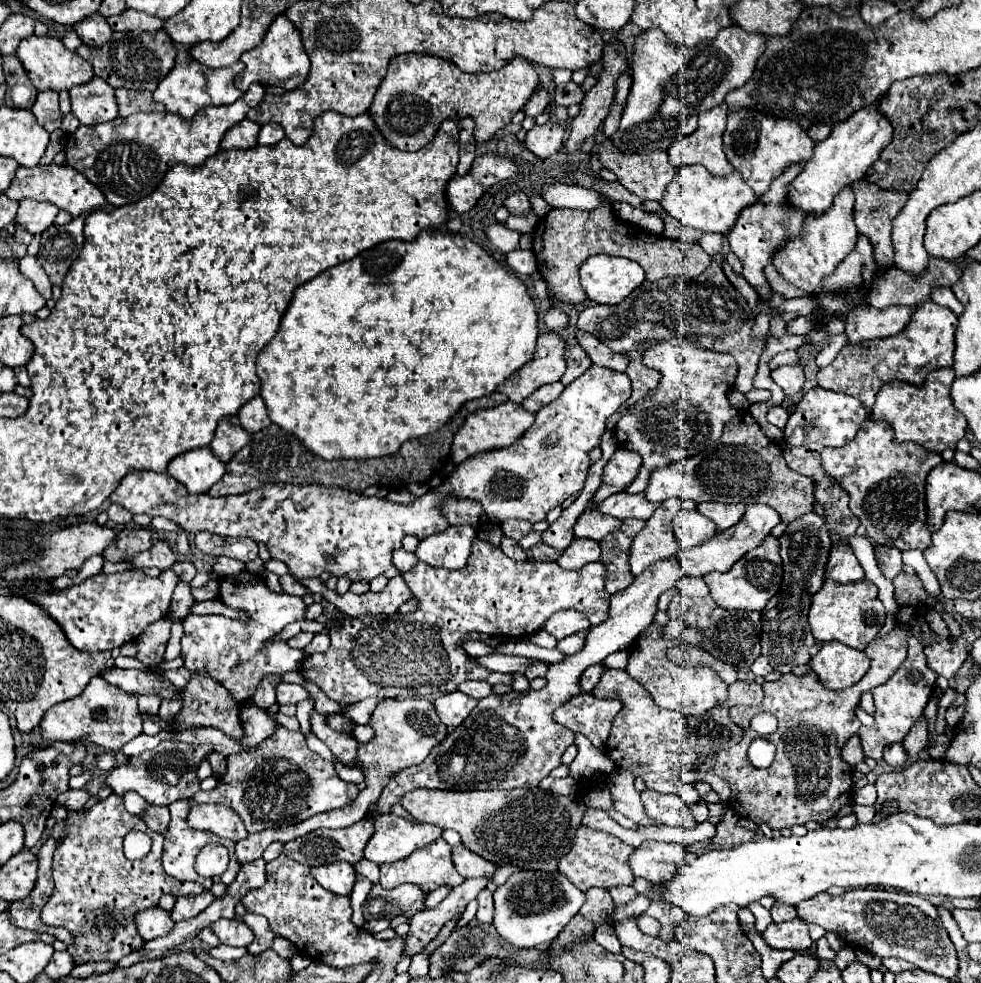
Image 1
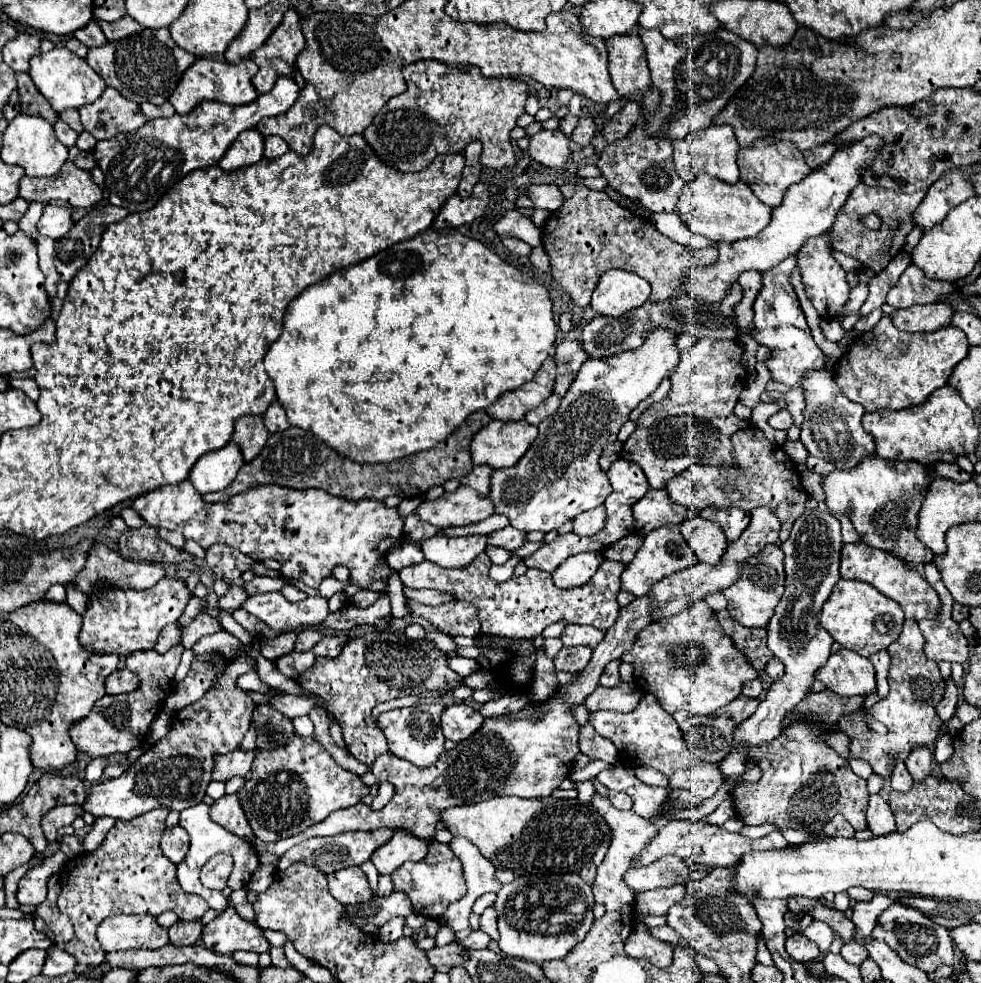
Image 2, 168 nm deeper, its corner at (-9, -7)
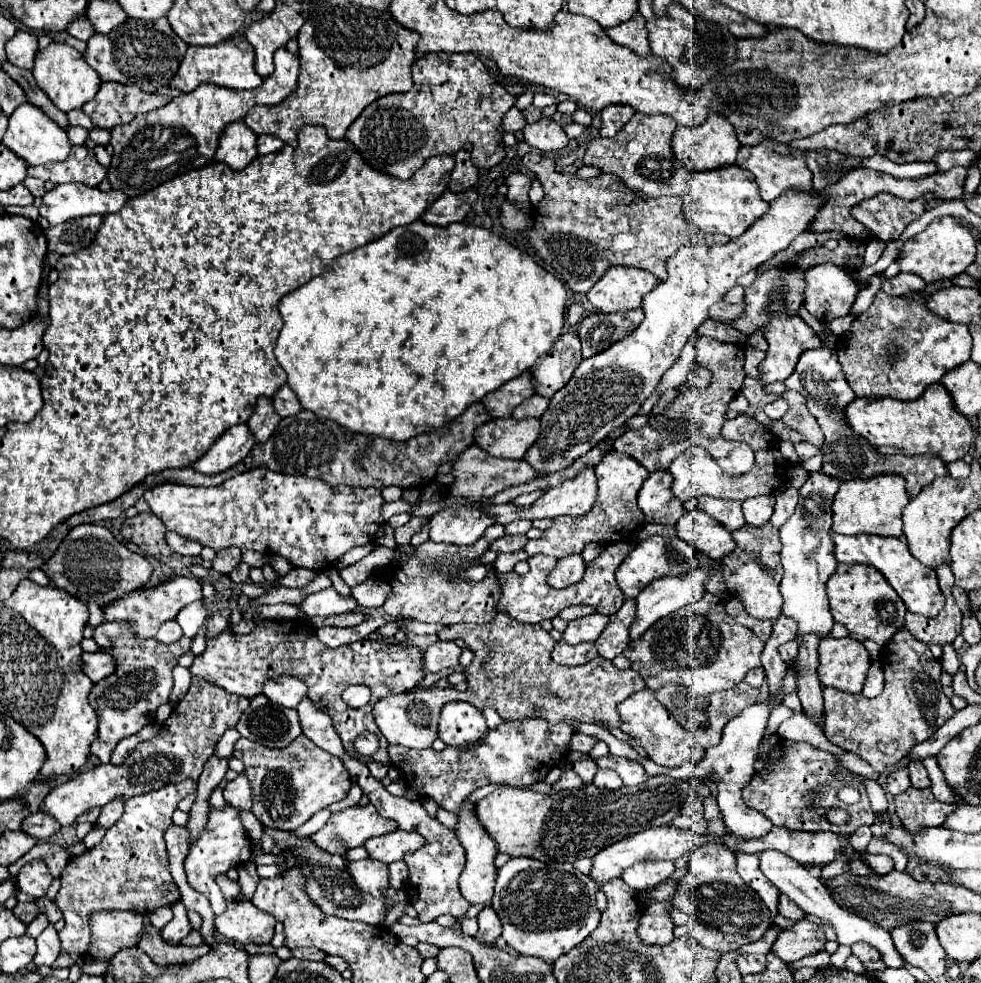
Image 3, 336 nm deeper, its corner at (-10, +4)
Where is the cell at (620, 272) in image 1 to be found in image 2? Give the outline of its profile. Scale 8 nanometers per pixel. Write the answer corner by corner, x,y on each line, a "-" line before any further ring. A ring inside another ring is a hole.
608,269
594,293
592,293
592,309
600,315
620,317
626,311
640,307
650,299
650,283
638,277
636,273
622,269

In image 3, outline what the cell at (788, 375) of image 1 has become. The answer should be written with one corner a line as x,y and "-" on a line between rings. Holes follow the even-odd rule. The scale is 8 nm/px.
779,292
773,296
773,302
769,304
769,310
771,310
771,322
767,326
763,326
761,330
765,332
765,338
769,342
769,350
767,350
767,358
759,364
759,380
763,384
771,384
771,382
785,382
791,372
795,370
795,364
801,356
803,350
809,350
809,348
819,348
821,346
821,340
819,336
815,334
813,328
809,328
799,316
793,316
789,318
785,314
785,296
779,296

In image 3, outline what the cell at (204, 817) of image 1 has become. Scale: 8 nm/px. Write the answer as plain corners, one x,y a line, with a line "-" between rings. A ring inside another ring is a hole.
239,774
235,780
231,780
223,790
223,796
227,804
237,810
251,810
251,786
245,774

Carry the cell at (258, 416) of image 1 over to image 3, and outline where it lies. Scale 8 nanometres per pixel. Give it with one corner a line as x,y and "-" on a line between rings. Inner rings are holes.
287,384
277,390
277,394
273,396
273,404
275,404
277,414
281,414
283,418
285,418
285,416
295,416
297,412
303,410
303,408
301,408
301,402
299,402
297,396
295,396
295,392
293,392

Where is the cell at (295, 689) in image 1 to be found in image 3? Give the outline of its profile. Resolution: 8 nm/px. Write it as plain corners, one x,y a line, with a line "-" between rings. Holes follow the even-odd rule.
277,676
267,680
261,690
271,702
283,708
297,708
297,704
307,696
307,686
293,676

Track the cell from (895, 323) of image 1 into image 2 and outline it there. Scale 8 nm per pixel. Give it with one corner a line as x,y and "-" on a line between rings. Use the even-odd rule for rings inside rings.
948,303
932,305
912,305
908,309
898,309
892,315
892,323
898,331
906,333
928,333
950,325
954,309

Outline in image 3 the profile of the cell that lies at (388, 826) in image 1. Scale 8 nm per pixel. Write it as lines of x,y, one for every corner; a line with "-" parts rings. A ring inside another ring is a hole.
395,830
387,836
377,836
365,842
365,850
369,852
371,860
379,860
385,864
403,860
407,854
419,850
425,844
425,838
415,832

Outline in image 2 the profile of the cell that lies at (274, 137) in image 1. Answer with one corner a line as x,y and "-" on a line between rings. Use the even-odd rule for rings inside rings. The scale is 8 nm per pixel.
270,135
270,137
266,137
266,141
264,141
264,157
266,157
266,159
276,159
276,157
284,155
288,149
290,149
290,147
286,145
286,141
282,141
282,137

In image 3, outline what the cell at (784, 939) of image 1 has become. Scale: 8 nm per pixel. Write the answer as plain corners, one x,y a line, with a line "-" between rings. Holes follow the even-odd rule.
801,920
797,924
793,924
791,928
783,930
777,940
773,942
771,952
781,958
783,962
795,962
801,960
809,954
817,954
823,950
825,946
825,932
819,924
811,922
811,920

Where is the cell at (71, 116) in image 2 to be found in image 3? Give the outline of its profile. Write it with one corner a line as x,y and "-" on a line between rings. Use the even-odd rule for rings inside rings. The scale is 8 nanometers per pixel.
73,110
71,114
67,114
67,118
69,118
69,124
71,126
83,126
87,130
93,130
95,128
93,122
91,122
91,118
83,110

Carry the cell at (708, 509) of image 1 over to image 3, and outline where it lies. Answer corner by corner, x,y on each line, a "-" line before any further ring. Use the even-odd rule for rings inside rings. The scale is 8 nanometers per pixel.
699,496
697,498
697,508
719,520
729,532
741,528
745,524
741,502
735,500
719,500
711,496

